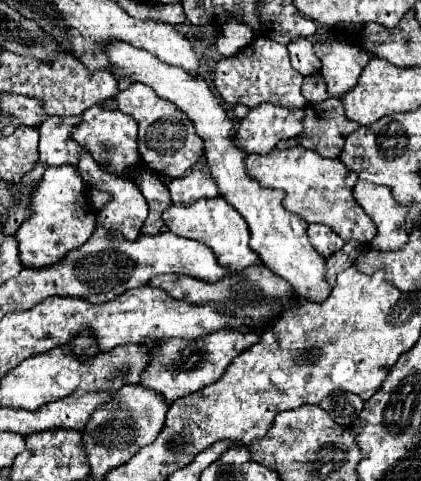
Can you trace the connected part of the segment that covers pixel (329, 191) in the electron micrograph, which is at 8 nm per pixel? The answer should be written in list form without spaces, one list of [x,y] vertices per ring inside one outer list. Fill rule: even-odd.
[[[302,146],[278,150],[274,148],[270,154],[248,154],[246,174],[260,182],[264,188],[280,188],[286,192],[282,204],[286,210],[302,216],[306,222],[318,222],[332,228],[344,240],[360,240],[368,244],[376,232],[376,226],[360,208],[360,204],[352,196],[352,188],[358,180],[356,172],[344,168],[344,164],[334,158],[322,158],[320,154],[306,150]]]

